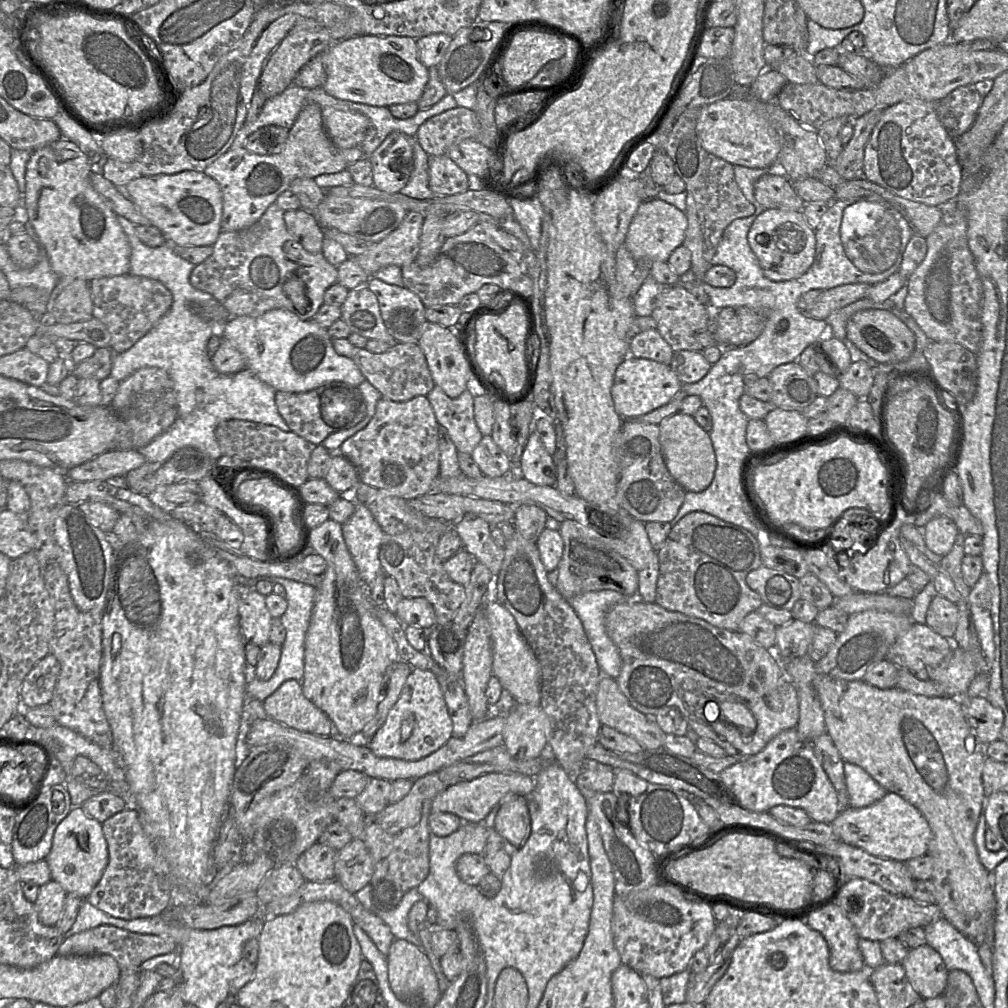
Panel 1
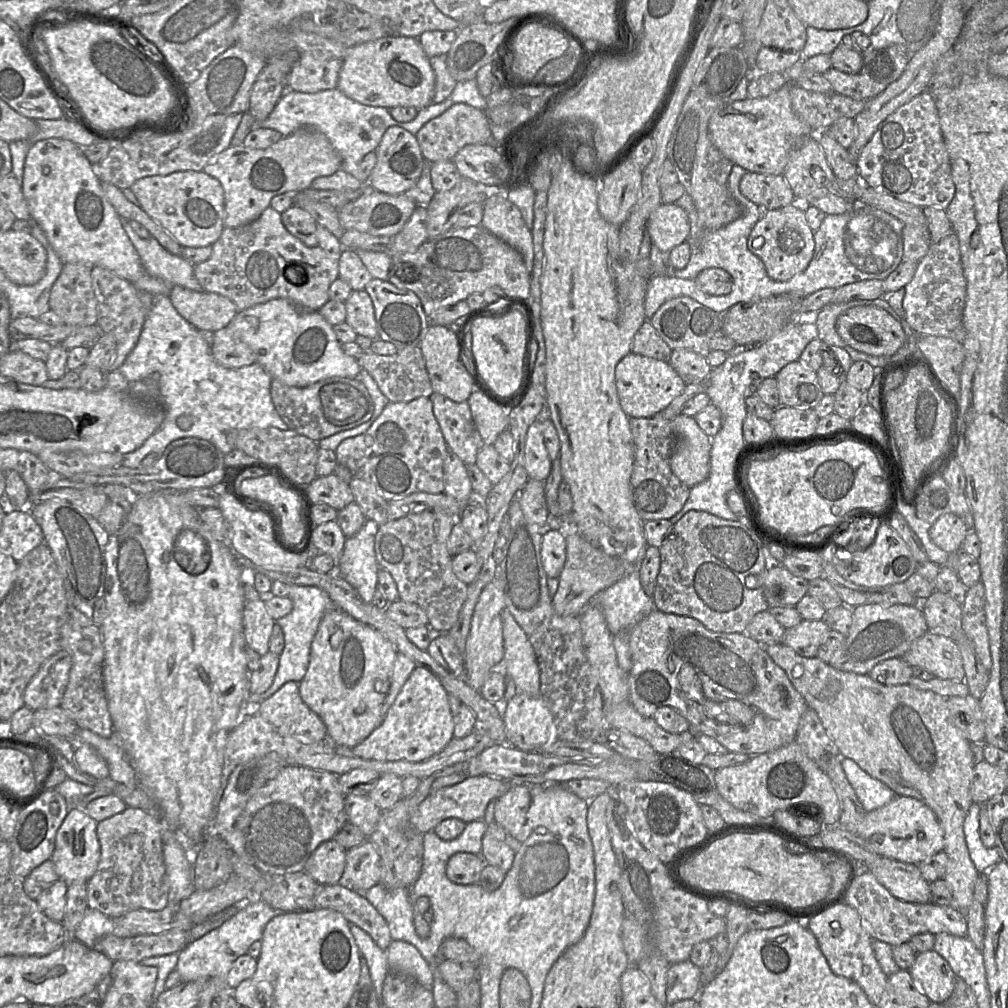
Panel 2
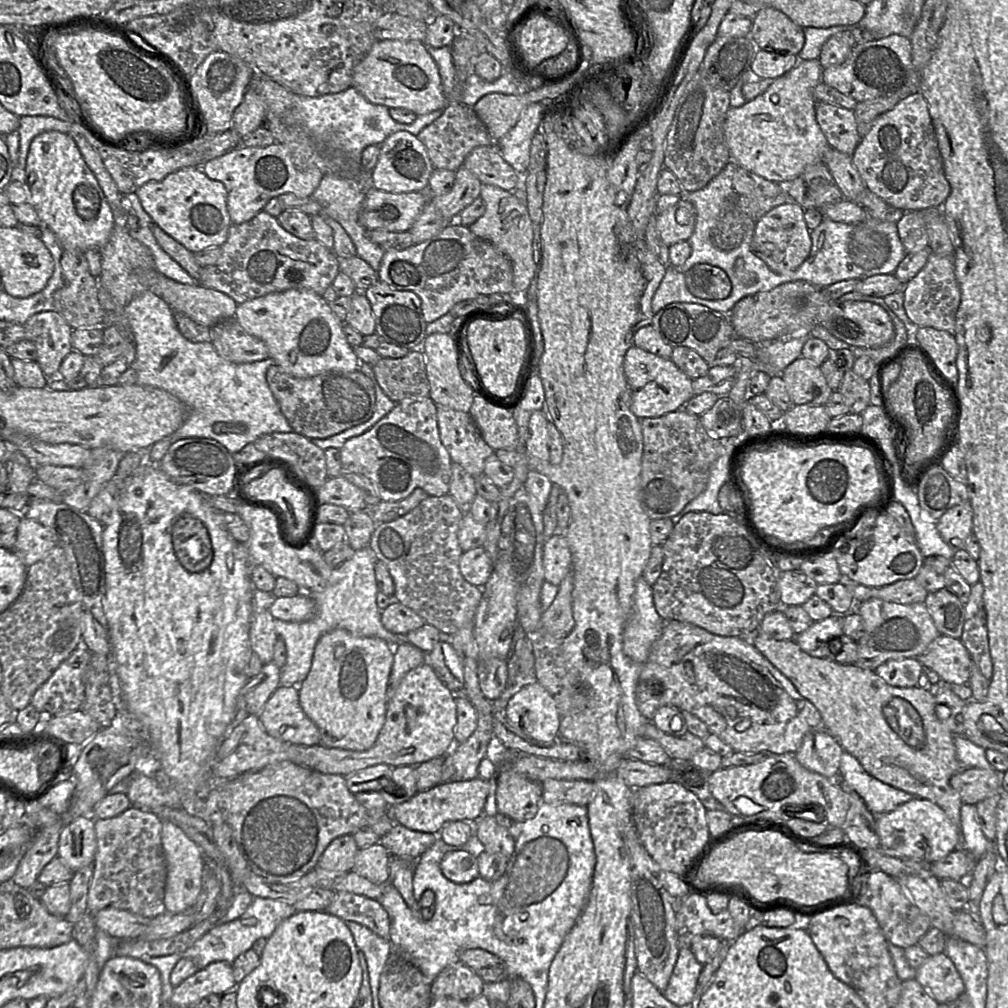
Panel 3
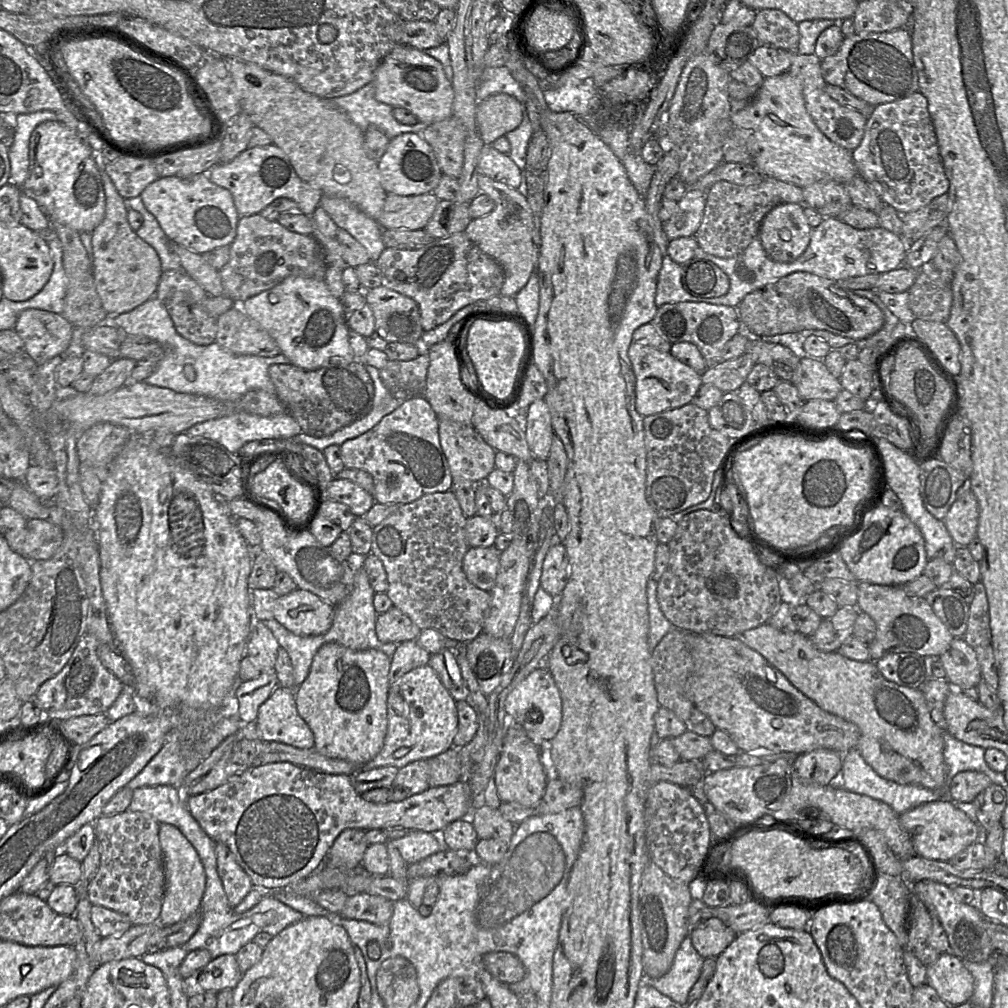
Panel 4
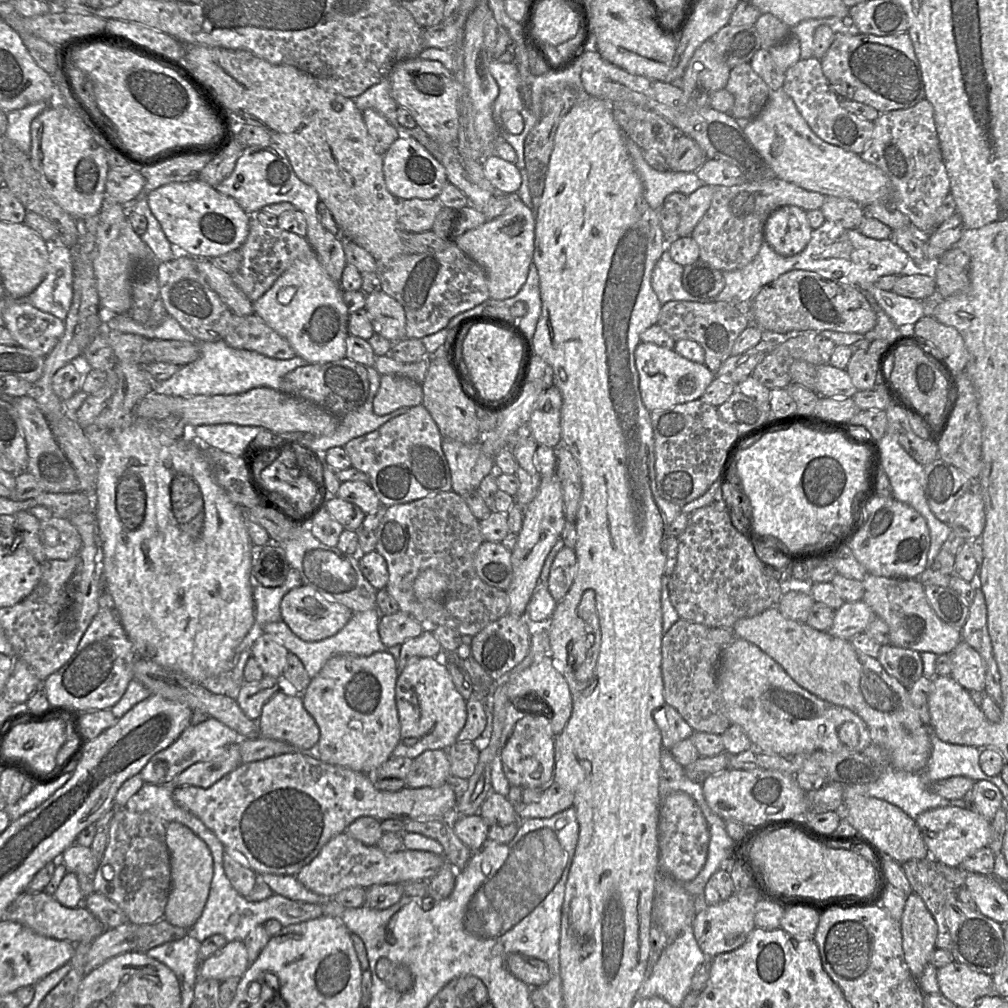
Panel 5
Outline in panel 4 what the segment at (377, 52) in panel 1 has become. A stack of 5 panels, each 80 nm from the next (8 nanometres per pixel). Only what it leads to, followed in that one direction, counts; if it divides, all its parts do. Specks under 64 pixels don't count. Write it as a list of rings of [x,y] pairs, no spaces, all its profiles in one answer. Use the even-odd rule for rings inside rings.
[[[407,45],[395,47],[375,71],[375,98],[394,107],[401,107],[416,116],[418,121],[433,124],[453,116],[454,92],[439,61],[423,51]]]

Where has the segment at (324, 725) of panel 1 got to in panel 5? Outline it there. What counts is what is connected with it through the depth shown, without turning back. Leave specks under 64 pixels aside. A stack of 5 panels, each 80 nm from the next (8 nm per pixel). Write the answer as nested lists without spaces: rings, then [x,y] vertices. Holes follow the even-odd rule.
[[[278,691],[263,707],[258,728],[261,737],[284,742],[295,750],[314,752],[319,728],[306,711],[302,696]]]

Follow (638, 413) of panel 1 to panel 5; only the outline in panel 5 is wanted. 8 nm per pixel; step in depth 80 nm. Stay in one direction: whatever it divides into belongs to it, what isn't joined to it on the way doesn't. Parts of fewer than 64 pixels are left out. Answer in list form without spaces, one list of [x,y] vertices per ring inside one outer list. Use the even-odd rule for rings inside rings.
[[[640,342],[634,351],[634,358],[641,399],[649,412],[700,399],[715,379],[714,372],[705,364],[692,362],[673,349],[662,348],[653,343]]]

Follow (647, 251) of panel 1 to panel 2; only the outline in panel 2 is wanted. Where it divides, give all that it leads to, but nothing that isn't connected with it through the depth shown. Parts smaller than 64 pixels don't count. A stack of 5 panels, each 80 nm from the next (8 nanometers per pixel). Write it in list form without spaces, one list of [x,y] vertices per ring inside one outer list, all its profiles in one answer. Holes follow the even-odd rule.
[[[661,203],[651,214],[647,223],[651,244],[661,251],[669,252],[687,241],[690,223],[687,213],[676,204]]]

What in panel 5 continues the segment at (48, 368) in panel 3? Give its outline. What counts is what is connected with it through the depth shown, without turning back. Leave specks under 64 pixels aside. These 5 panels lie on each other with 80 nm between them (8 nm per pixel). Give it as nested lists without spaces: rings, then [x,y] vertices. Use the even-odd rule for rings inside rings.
[[[9,298],[3,320],[20,346],[44,357],[53,351],[65,332],[64,321],[15,298]]]

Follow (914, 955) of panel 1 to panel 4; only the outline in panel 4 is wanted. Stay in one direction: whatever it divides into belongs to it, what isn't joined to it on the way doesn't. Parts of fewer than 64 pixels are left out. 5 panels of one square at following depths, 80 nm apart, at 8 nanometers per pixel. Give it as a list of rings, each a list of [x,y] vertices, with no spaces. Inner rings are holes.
[[[951,952],[941,953],[939,959],[927,966],[926,984],[936,990],[938,995],[950,1006],[958,1006],[969,1001],[974,992],[974,978],[961,959]]]

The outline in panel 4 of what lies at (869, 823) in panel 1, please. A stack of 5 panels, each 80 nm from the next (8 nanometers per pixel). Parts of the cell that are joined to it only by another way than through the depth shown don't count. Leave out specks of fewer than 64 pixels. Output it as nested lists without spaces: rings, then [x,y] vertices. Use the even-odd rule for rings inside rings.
[[[949,798],[921,804],[899,814],[900,826],[912,839],[915,855],[937,861],[949,861],[959,852],[979,841],[983,832],[979,824],[971,820]]]

